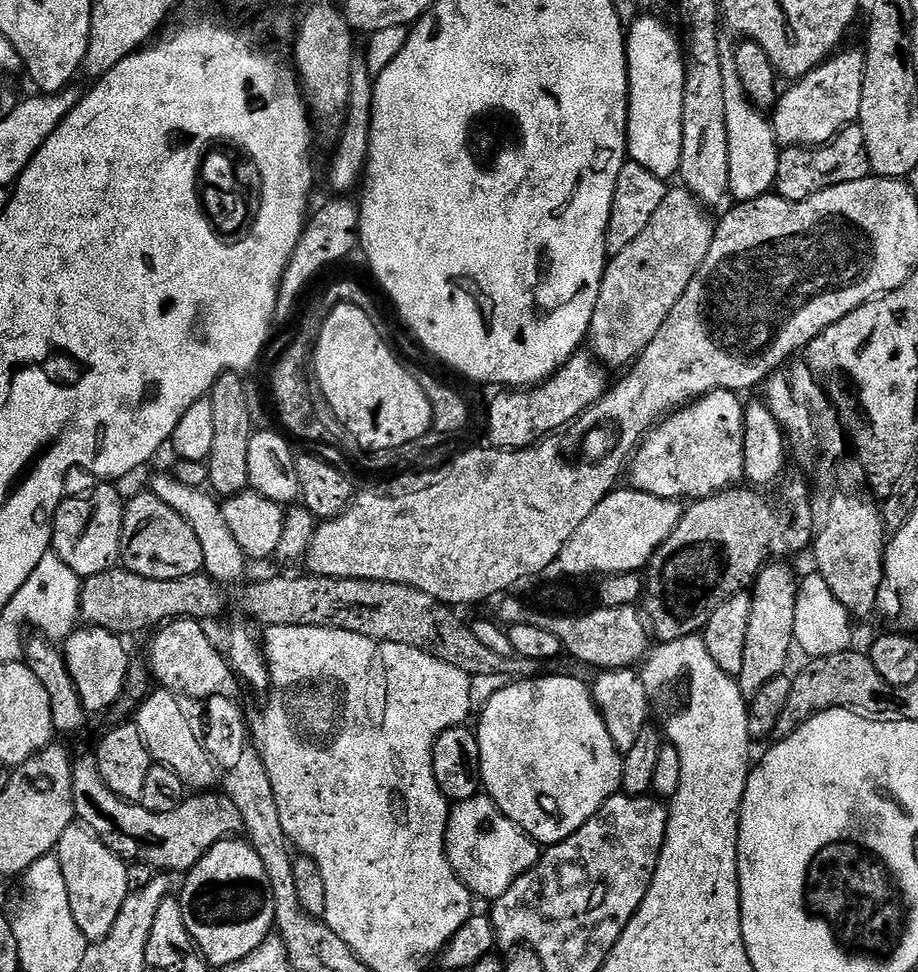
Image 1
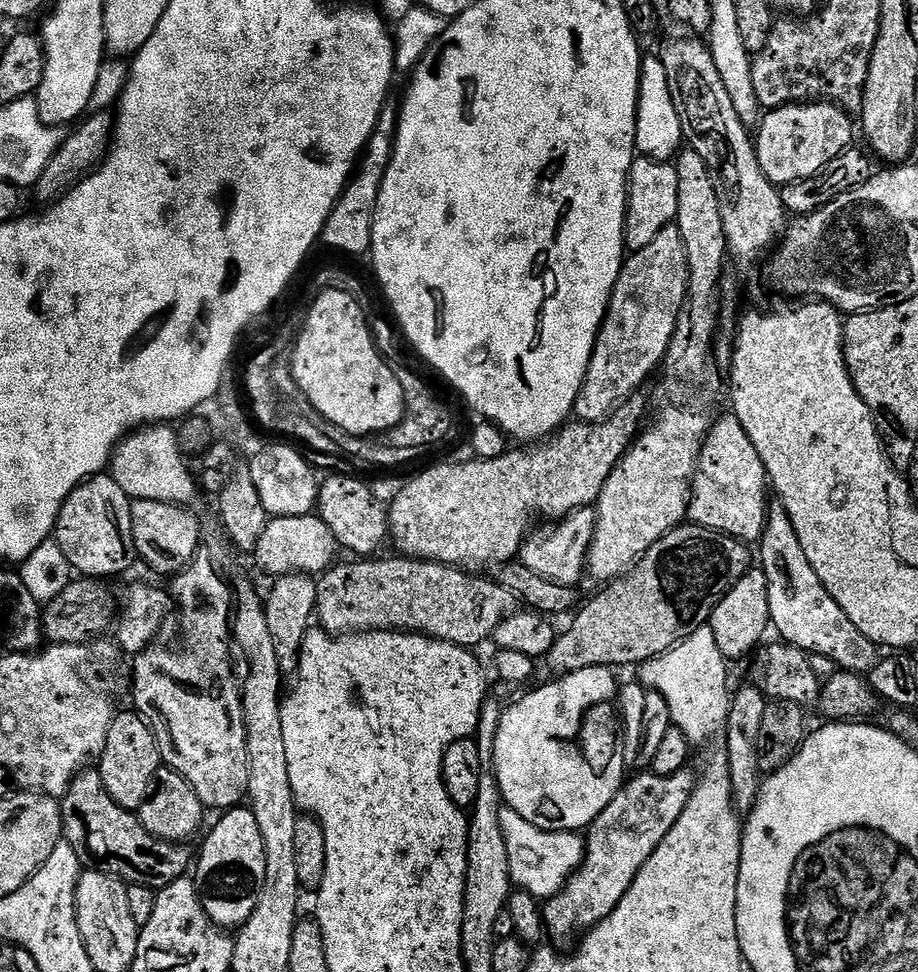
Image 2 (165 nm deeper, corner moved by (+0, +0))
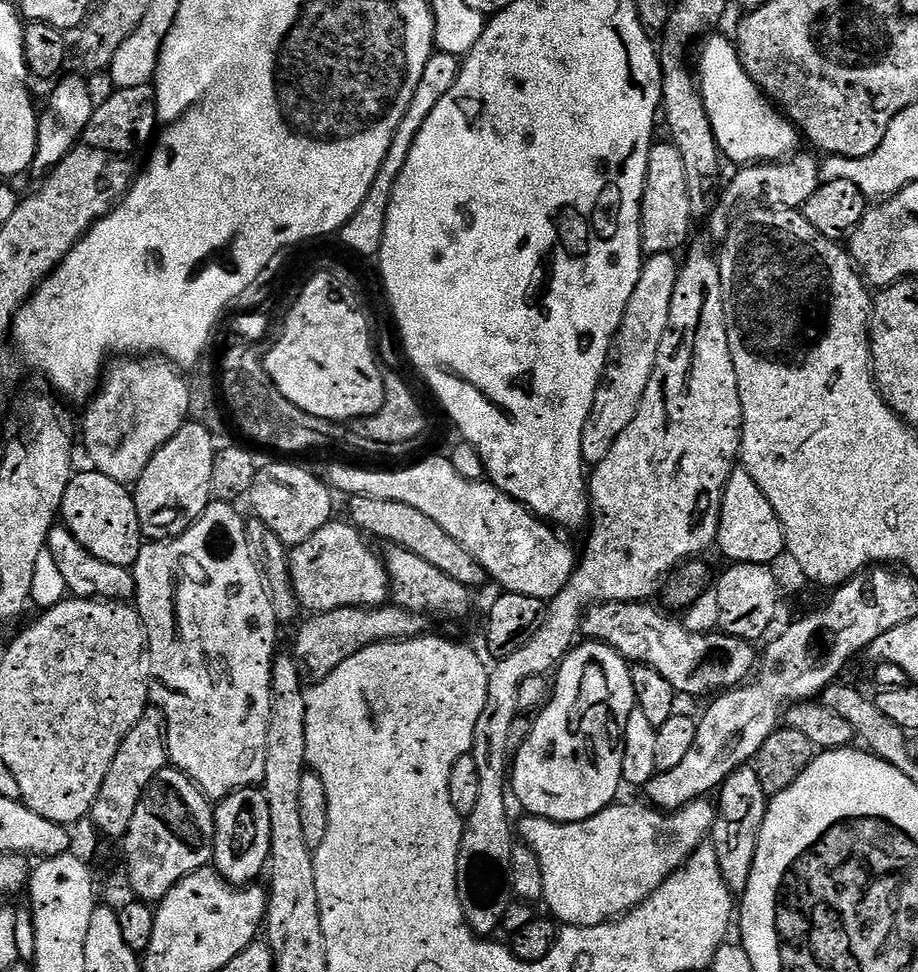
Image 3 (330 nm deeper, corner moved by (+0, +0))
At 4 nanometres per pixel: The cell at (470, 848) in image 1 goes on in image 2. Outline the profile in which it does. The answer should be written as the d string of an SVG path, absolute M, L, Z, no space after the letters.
M507 806L500 809L500 829L502 838L506 838L506 854L513 885L529 892L541 902L557 896L584 863L586 840L583 835L574 832L544 832L538 826L526 822L518 810Z

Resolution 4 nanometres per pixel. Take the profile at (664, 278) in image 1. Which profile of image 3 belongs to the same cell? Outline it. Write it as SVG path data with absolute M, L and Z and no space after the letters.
M663 252L657 256L648 256L644 261L638 286L626 306L626 314L622 318L620 329L616 331L616 339L608 354L608 367L605 368L600 388L596 391L592 413L582 430L582 458L585 465L598 465L602 458L606 458L606 454L610 454L610 446L618 442L618 434L622 434L622 430L626 430L626 426L634 422L634 414L638 414L638 406L642 406L646 386L650 386L650 374L654 374L654 362L658 362L658 346L662 346L662 334L666 334L666 322L670 322L670 302L674 298L674 286L680 273L680 264L676 259L673 253Z

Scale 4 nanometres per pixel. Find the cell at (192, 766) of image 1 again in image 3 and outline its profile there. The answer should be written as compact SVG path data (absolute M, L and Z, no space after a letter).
M232 502L209 504L208 509L200 516L200 520L194 522L194 526L190 526L190 530L186 530L182 535L175 536L172 540L153 540L145 543L130 569L136 583L134 607L140 614L146 637L146 671L150 677L148 695L151 703L164 715L168 759L171 767L185 772L212 802L225 800L231 792L263 785L266 774L266 734L270 730L272 713L272 663L278 655L278 649L276 649L278 621L274 614L274 606L268 588L264 585L260 567L252 557L250 542L246 538L248 525L245 517L240 517L236 507L237 505Z

